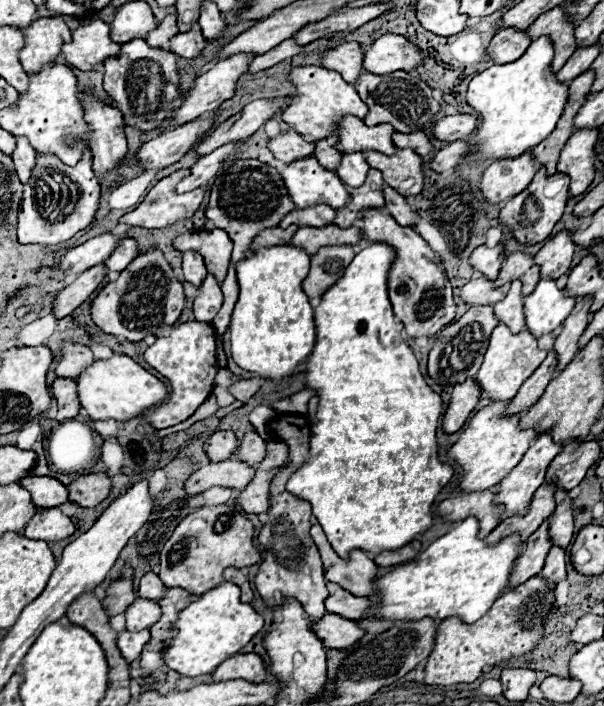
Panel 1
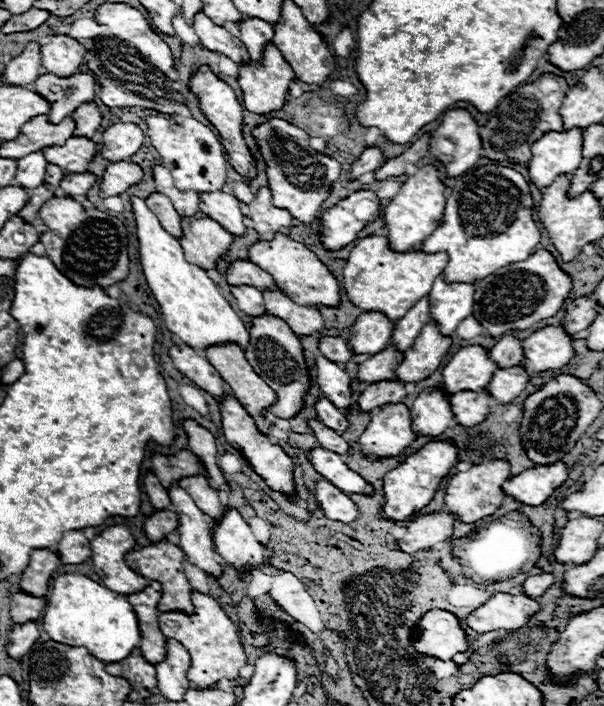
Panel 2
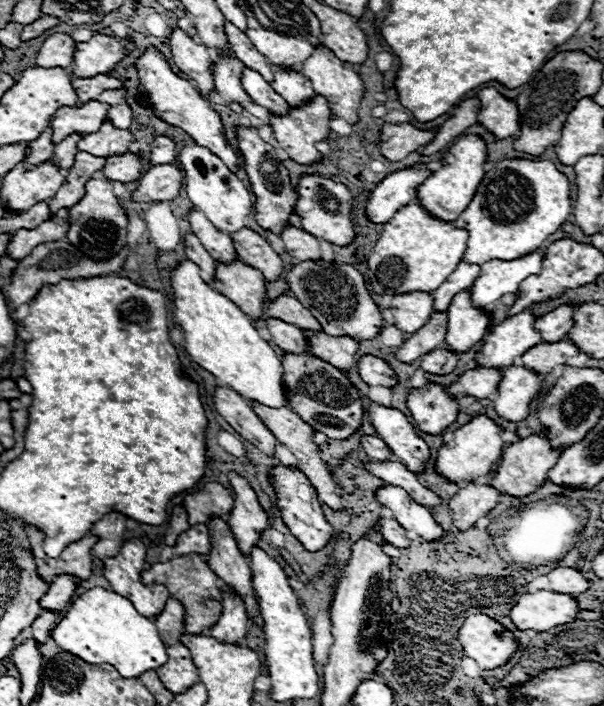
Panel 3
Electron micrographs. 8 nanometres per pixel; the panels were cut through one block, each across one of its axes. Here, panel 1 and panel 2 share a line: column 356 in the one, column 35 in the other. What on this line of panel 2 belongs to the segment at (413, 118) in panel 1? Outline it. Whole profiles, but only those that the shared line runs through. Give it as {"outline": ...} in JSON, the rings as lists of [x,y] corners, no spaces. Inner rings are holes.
{"outline":[[[76,72],[68,78],[40,74],[32,88],[48,102],[48,122],[58,122],[70,116],[80,104],[94,100],[96,80],[86,72]]]}

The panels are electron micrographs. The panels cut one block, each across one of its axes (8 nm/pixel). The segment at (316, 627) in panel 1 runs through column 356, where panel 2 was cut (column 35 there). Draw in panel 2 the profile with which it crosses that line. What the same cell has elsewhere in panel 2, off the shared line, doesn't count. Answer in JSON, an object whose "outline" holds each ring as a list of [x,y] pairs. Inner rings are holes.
{"outline":[[[28,622],[26,626],[24,624],[14,626],[8,636],[8,644],[6,644],[8,656],[12,656],[12,658],[24,656],[32,648],[32,644],[38,640],[38,636],[40,636],[40,632],[34,622]]]}

